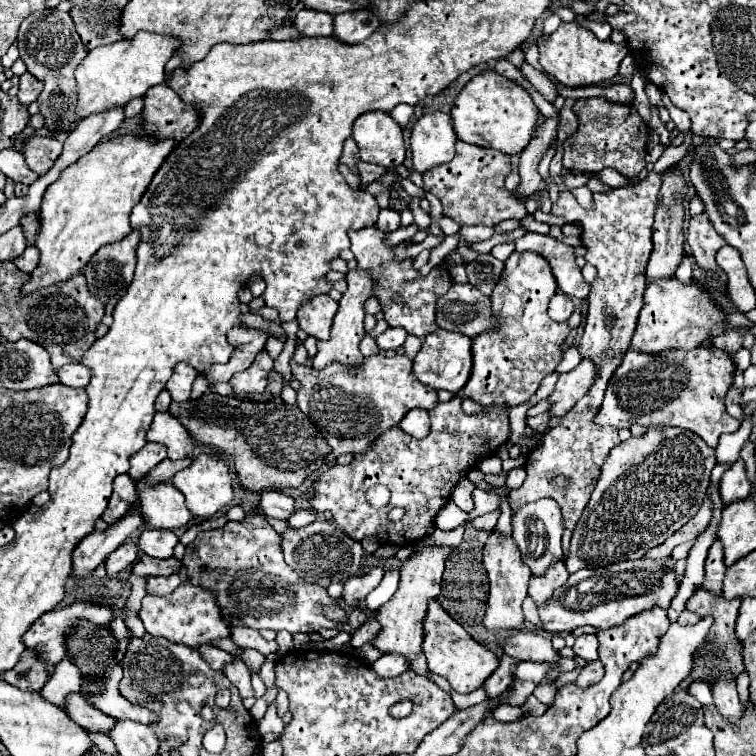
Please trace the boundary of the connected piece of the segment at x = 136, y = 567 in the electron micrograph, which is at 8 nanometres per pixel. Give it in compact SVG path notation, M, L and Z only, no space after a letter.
M140 556L136 564L132 564L132 574L138 576L170 576L176 574L182 568L182 560L178 558L166 558L166 560L154 560L152 556Z

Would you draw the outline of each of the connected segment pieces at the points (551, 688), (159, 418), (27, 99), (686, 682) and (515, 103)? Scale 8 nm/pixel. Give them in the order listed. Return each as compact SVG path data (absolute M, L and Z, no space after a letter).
M538 684L534 690L534 696L542 702L542 704L552 704L554 696L556 696L556 686L554 684Z
M156 412L154 424L150 432L146 434L148 442L162 442L168 448L168 456L172 460L180 460L192 454L194 442L188 434L188 430L168 412Z
M26 72L26 74L22 74L20 76L20 92L18 92L18 100L24 104L24 106L30 106L36 98L38 98L38 94L42 92L42 82L36 78L36 76L32 76L30 72Z
M696 590L696 594L688 600L686 604L686 610L698 614L700 618L704 616L712 616L714 618L714 624L704 640L704 648L700 648L694 656L694 670L682 680L682 688L688 690L688 686L696 680L704 680L710 684L710 688L716 684L716 680L720 676L738 676L744 672L744 662L742 662L742 642L736 638L736 632L734 632L734 626L736 626L736 616L738 616L738 608L740 608L740 600L724 600L722 596L718 600L714 600L714 596L710 596L710 592L706 590Z
M486 70L474 76L456 96L456 102L450 110L450 118L458 140L480 148L494 148L510 156L520 154L528 146L534 134L538 108L532 102L530 94L516 82L500 76L494 70Z

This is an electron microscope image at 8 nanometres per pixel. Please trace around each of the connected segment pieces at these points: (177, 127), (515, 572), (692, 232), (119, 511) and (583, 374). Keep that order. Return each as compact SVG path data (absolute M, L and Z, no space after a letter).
M164 84L150 88L150 92L144 96L142 118L144 136L154 140L184 140L194 132L194 128L200 126L198 122L202 120L198 108L184 104L180 96Z
M496 528L492 530L492 534L488 536L486 544L484 544L484 552L482 552L482 562L484 568L488 572L488 580L490 580L490 594L488 594L488 610L484 616L484 626L490 632L512 632L518 630L520 624L524 622L524 614L522 614L522 602L526 598L526 590L528 590L528 580L530 580L530 568L526 568L526 564L522 562L520 550L516 546L516 542L512 540L512 536L502 536Z
M704 212L690 218L686 242L690 244L696 262L698 262L708 274L716 274L716 276L720 278L720 282L726 284L728 276L726 276L724 270L720 270L720 266L718 266L716 260L714 260L716 252L726 244L726 240L714 230L714 226L710 224L710 220L708 220L708 216L706 216Z
M122 474L114 478L114 494L108 502L108 508L102 516L106 524L114 524L116 520L124 518L128 512L132 512L138 506L138 496L136 496L136 482L128 476Z
M582 360L568 374L560 374L554 392L548 396L550 402L548 416L550 418L566 416L574 408L574 404L590 390L590 384L594 384L594 380L596 380L596 368L588 360Z

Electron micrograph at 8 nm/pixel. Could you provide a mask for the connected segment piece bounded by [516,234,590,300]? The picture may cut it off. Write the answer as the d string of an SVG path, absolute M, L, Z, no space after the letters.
M526 234L520 240L516 240L516 250L524 252L524 250L532 250L536 254L546 256L546 260L552 266L554 278L558 282L558 288L570 296L570 298L578 298L584 300L590 292L590 284L582 278L582 272L576 264L576 256L574 256L574 248L566 246L558 240L554 240L552 236L542 236L542 234Z

